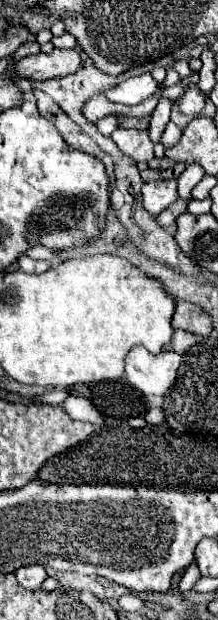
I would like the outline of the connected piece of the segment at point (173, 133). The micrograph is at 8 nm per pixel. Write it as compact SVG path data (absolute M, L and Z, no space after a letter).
M169 123L169 127L165 127L165 133L161 135L161 143L165 149L177 145L181 139L181 129L175 125L175 123Z

